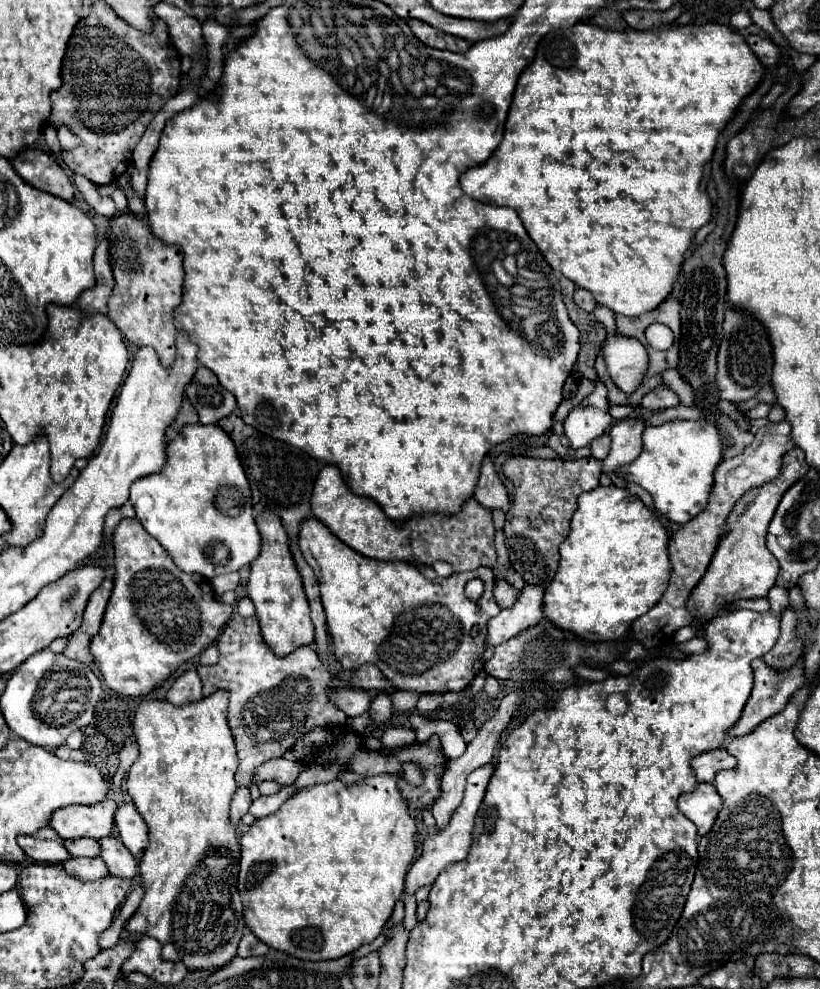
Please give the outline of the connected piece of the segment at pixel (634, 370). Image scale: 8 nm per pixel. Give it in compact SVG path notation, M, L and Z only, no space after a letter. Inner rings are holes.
M596 305L594 317L598 323L606 327L606 339L602 343L602 357L606 361L606 369L612 381L622 391L634 391L638 381L642 381L642 373L646 373L646 349L636 339L624 337L616 333L614 313L608 307Z

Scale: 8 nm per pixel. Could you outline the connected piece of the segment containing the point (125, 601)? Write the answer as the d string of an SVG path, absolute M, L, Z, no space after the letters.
M124 519L114 529L114 589L102 619L98 635L90 641L90 653L106 681L106 685L120 695L148 695L164 679L168 679L180 663L200 655L210 643L216 641L222 627L232 617L232 607L216 601L210 581L204 577L190 577L182 573L168 557L168 553L150 537L142 523L134 519Z

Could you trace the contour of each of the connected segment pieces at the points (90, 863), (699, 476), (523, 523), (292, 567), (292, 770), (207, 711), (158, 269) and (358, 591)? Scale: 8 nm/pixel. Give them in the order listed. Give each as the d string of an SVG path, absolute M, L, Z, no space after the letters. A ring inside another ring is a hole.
M72 857L64 865L66 873L78 881L100 881L108 877L108 867L100 857L94 859L84 859L84 857Z
M670 421L658 427L646 427L644 429L644 447L638 459L634 459L630 465L624 465L618 475L622 475L626 481L636 483L644 487L652 499L656 509L666 515L672 523L686 523L690 517L696 517L708 503L708 495L712 489L712 475L716 465L722 461L722 435L718 433L718 427L706 421Z
M508 457L502 465L504 475L514 481L514 503L506 511L504 535L510 563L526 583L548 585L556 573L560 543L568 537L570 521L576 511L576 499L584 491L596 489L602 475L602 461L594 457L562 461L536 457Z
M262 511L256 517L258 531L262 535L262 549L260 555L252 561L250 579L246 585L248 597L256 605L256 617L260 621L262 637L280 655L292 653L298 645L312 643L314 627L310 621L310 607L304 593L300 571L294 563L294 555L290 553L290 537L276 513Z
M274 759L274 761L266 761L266 765L260 765L254 773L256 781L276 781L280 785L290 785L304 769L302 761L292 761L292 759Z
M218 689L218 693L186 705L172 705L166 699L144 699L136 709L132 725L140 755L128 771L126 789L150 827L150 845L140 859L140 877L146 893L126 929L158 939L164 959L184 961L192 969L230 963L244 929L242 903L236 889L240 843L236 827L230 825L228 817L230 801L238 789L234 781L238 757L226 715L228 695L226 689Z
M120 213L110 221L112 235L116 237L110 247L110 261L114 269L114 291L108 299L108 317L120 329L124 339L136 347L154 347L160 363L170 367L176 359L178 329L172 319L172 309L182 301L184 267L178 247L160 245L152 235L148 223L132 213Z
M308 517L300 525L298 545L308 561L316 565L320 581L322 605L326 611L326 623L334 645L334 655L344 669L358 669L364 663L374 663L382 675L400 691L418 693L448 693L462 691L484 669L482 655L486 651L486 623L498 615L502 607L494 599L494 573L488 567L478 567L466 573L454 573L446 579L436 577L436 583L426 579L414 565L404 561L378 561L364 557L342 543L322 521ZM480 577L484 581L484 593L478 601L470 601L464 595L466 581Z

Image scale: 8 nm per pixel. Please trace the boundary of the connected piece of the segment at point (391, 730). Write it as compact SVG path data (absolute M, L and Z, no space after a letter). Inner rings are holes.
M388 727L382 733L382 747L384 749L400 749L408 747L414 743L414 731L412 729L402 729L402 727Z

